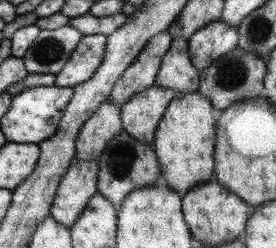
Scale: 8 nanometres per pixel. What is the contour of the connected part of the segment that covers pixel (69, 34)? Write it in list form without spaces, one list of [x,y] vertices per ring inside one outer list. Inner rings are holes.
[[[69,24],[58,29],[40,30],[21,57],[26,72],[58,74],[82,36]]]

